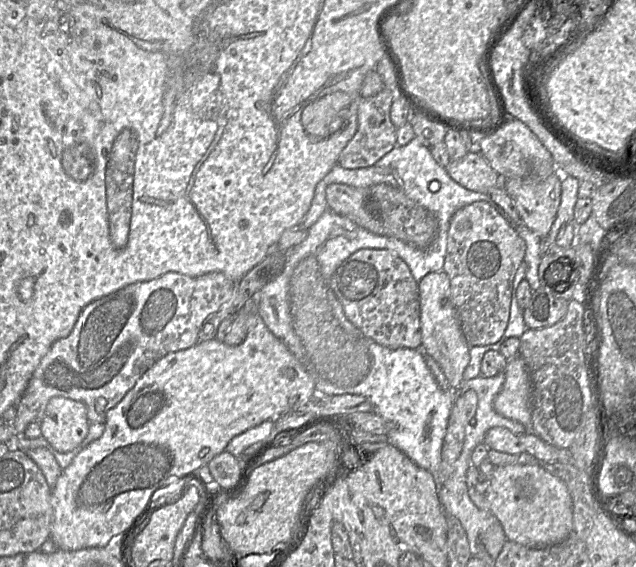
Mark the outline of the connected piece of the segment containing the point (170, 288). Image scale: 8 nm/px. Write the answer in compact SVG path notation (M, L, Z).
M168 272L89 303L71 333L52 344L33 372L17 402L17 437L30 423L41 422L49 400L56 396L84 403L89 422L104 423L107 412L159 359L198 343L202 324L231 299L236 283L220 272L197 277Z

